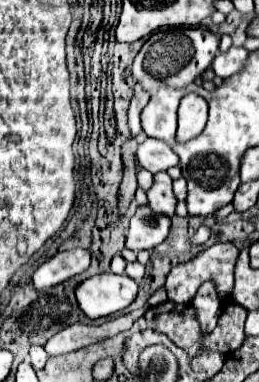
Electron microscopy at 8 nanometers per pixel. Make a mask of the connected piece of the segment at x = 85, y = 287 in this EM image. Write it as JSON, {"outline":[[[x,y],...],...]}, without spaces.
{"outline":[[[98,274],[76,288],[80,310],[96,320],[124,310],[136,298],[138,284],[126,274]]]}

